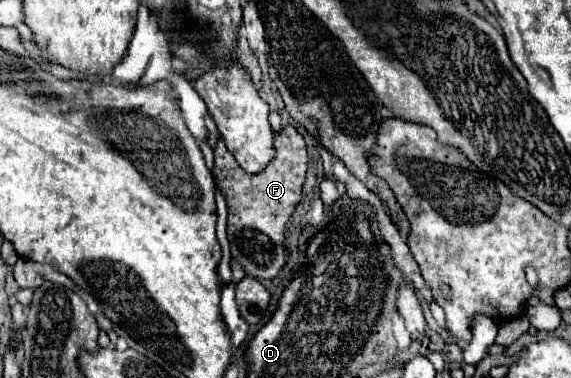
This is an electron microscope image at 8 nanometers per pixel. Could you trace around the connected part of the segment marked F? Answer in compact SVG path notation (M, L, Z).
M284 125L280 133L274 133L274 149L274 159L260 173L252 175L236 163L234 155L224 145L224 139L218 137L212 169L216 187L226 197L228 205L226 237L230 241L232 259L244 267L246 275L264 279L276 277L280 267L286 263L284 225L300 201L308 165L304 137L292 125Z

